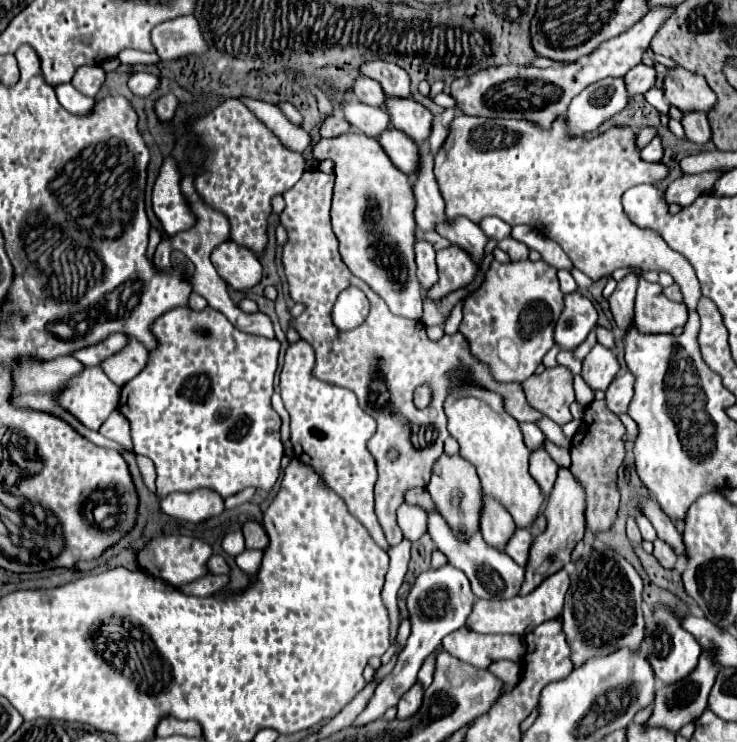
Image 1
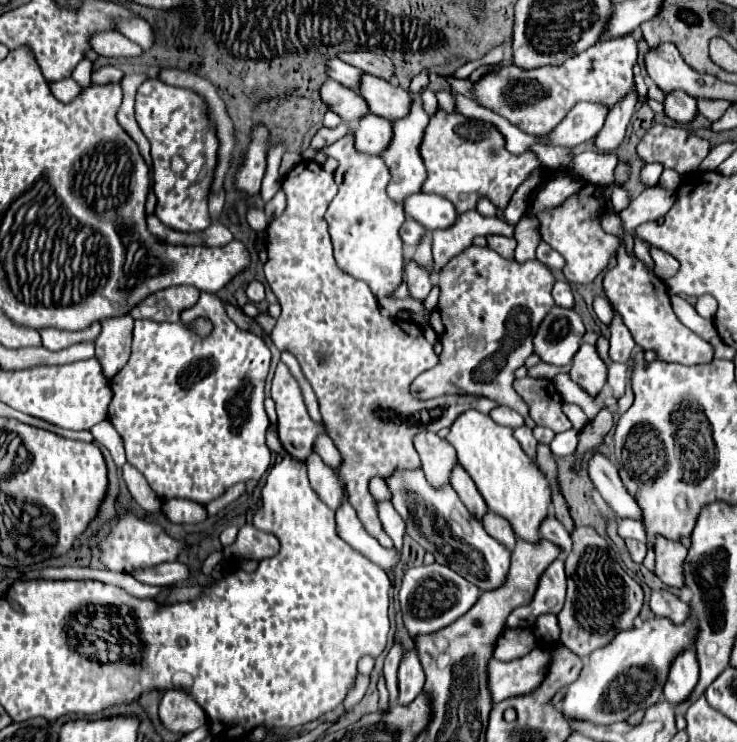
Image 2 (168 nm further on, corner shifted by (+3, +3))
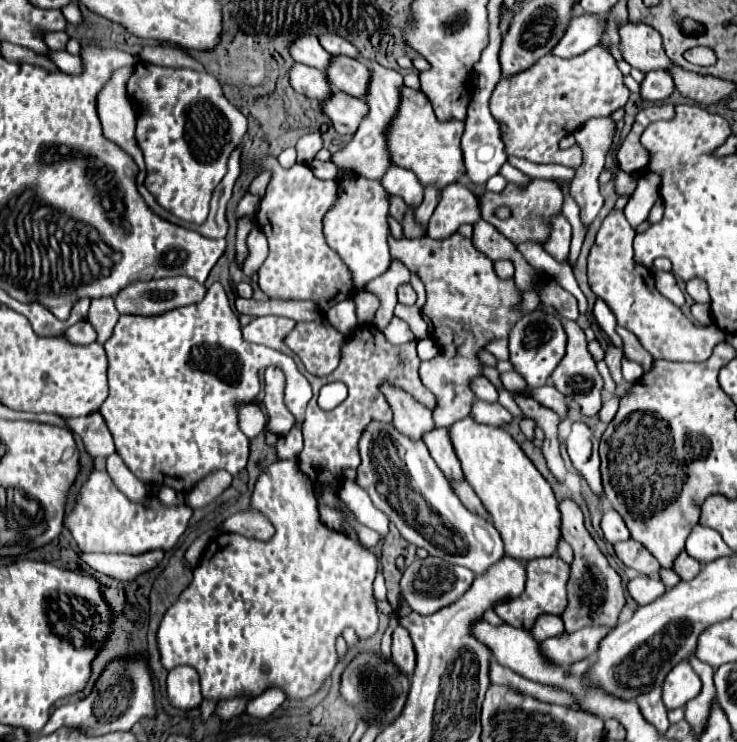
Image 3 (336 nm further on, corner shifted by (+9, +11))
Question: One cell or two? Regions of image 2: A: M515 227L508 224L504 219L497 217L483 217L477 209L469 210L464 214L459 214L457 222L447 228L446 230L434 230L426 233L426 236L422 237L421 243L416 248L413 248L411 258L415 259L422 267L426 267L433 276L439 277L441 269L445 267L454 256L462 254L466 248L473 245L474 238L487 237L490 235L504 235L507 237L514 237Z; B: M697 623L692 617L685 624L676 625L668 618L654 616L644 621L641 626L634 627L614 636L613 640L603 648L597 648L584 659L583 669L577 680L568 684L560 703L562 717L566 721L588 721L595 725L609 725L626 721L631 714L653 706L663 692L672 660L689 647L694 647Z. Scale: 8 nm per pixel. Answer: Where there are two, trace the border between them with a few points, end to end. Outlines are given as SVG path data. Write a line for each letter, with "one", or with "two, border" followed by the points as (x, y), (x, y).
A: two, border (431, 232), (431, 252), (431, 271)
B: one

